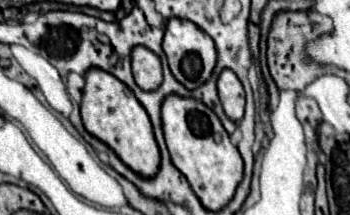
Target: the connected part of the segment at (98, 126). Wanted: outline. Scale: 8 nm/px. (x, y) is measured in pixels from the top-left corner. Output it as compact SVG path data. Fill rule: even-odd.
M91 68L91 72L87 72L81 118L85 130L105 142L119 156L119 160L129 166L137 176L153 178L159 172L161 154L155 142L151 120L139 100L135 100L133 92L115 76L111 76L109 72L99 72L99 68Z

